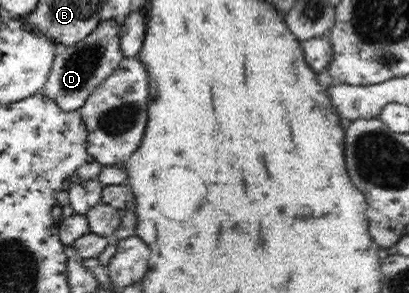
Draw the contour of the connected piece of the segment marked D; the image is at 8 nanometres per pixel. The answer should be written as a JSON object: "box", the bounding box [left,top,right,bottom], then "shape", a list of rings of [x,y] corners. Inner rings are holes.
{"box":[42,18,126,112],"shape":[[[116,18],[100,20],[96,30],[92,30],[84,40],[72,46],[58,45],[42,93],[47,98],[53,98],[66,112],[82,108],[91,92],[106,80],[119,67],[120,61],[126,57],[121,49],[122,27],[123,22]]]}

